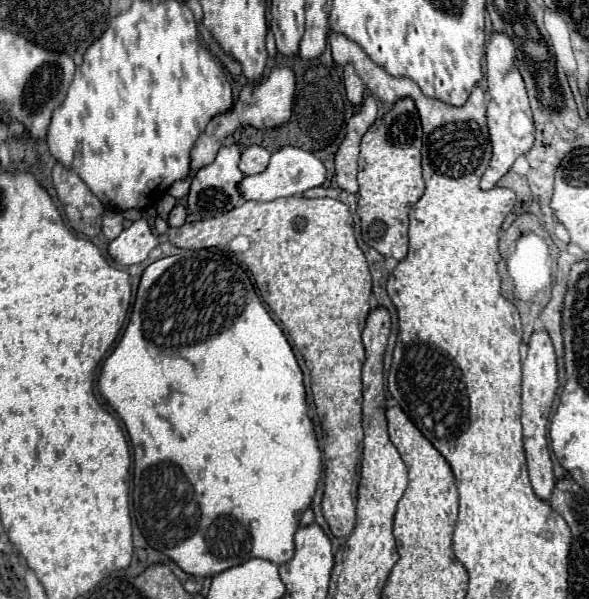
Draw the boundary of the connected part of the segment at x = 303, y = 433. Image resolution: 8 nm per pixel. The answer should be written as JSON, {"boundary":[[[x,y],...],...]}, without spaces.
{"boundary":[[[200,249],[182,251],[178,255],[162,257],[150,263],[144,269],[138,285],[130,323],[114,351],[102,363],[98,389],[124,421],[131,446],[134,447],[134,515],[142,535],[154,549],[174,559],[182,571],[196,577],[212,577],[234,565],[246,563],[252,557],[268,559],[276,565],[284,565],[288,559],[292,559],[294,533],[300,525],[302,513],[310,507],[316,493],[316,485],[322,473],[322,455],[312,419],[308,417],[304,375],[294,357],[294,351],[282,329],[260,303],[246,271],[234,261],[234,257],[218,249]]]}

